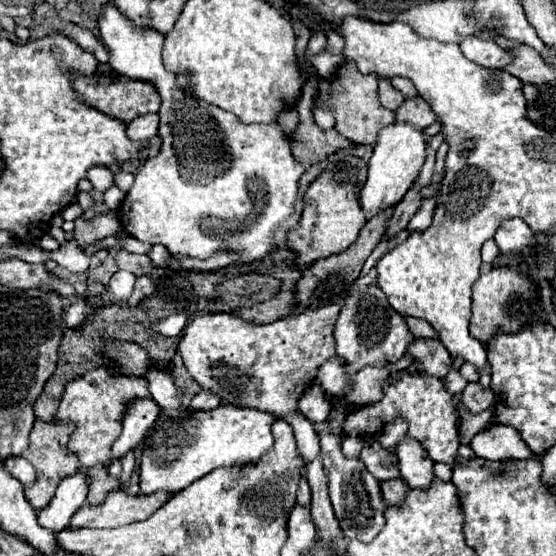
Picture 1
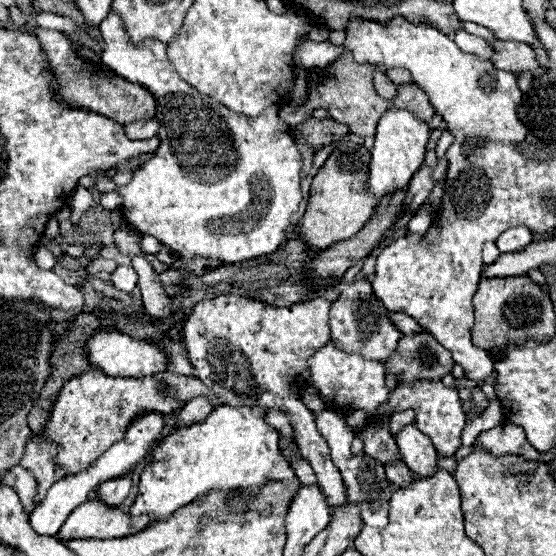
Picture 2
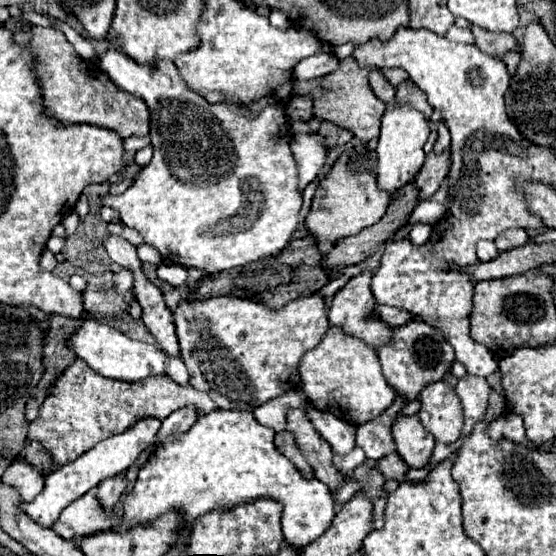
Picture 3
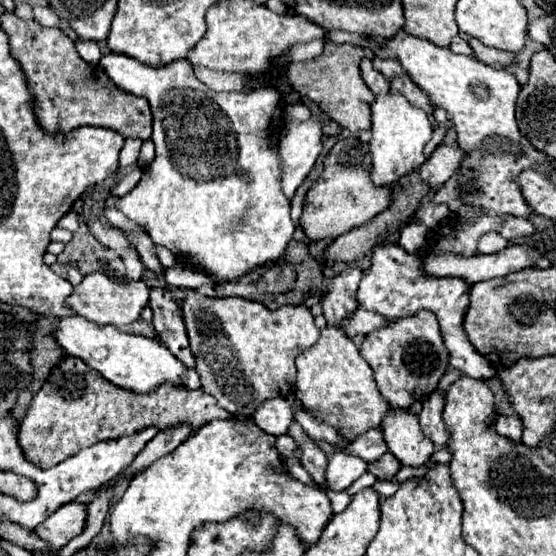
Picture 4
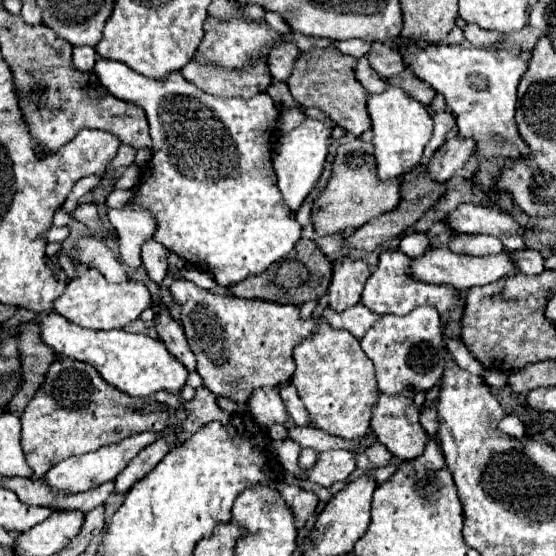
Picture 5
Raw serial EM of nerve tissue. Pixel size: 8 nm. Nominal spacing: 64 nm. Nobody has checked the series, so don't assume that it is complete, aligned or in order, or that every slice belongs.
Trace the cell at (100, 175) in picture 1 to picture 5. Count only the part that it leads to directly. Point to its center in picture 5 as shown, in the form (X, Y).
(214, 195)

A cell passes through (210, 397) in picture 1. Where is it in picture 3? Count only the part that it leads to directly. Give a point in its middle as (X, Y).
(180, 422)

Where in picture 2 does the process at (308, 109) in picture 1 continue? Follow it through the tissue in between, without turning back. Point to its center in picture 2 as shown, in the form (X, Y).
(320, 133)

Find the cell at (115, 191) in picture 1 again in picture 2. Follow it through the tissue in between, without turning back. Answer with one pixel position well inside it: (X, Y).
(113, 201)

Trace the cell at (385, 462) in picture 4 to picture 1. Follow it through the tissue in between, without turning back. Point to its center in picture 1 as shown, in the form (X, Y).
(394, 490)

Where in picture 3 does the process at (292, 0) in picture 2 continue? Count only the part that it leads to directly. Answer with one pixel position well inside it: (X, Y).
(345, 4)

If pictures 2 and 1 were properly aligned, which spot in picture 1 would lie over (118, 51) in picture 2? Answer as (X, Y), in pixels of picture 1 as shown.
(117, 55)

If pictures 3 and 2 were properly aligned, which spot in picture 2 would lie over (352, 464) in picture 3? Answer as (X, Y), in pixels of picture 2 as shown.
(348, 461)

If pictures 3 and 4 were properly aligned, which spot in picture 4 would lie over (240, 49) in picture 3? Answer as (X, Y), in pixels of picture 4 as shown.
(243, 33)

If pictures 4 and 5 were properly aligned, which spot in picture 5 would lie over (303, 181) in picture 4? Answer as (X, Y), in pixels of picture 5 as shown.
(307, 183)

